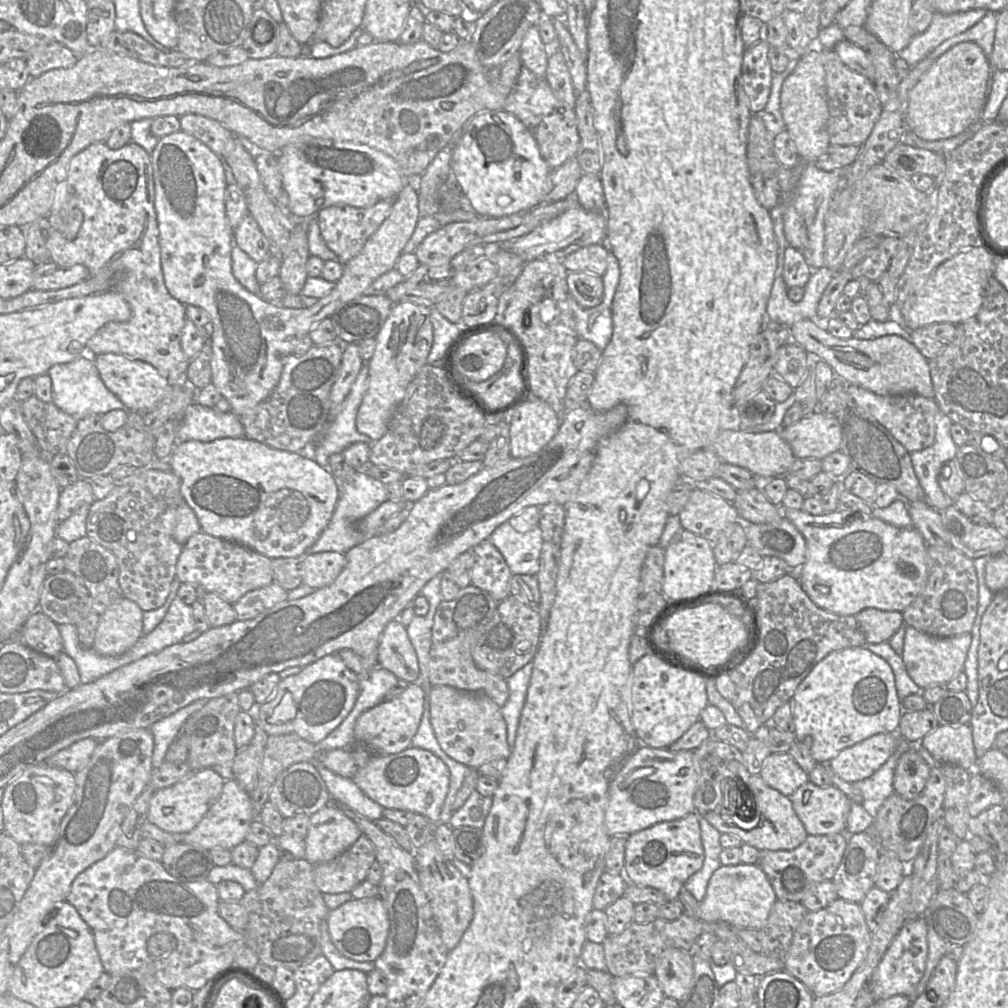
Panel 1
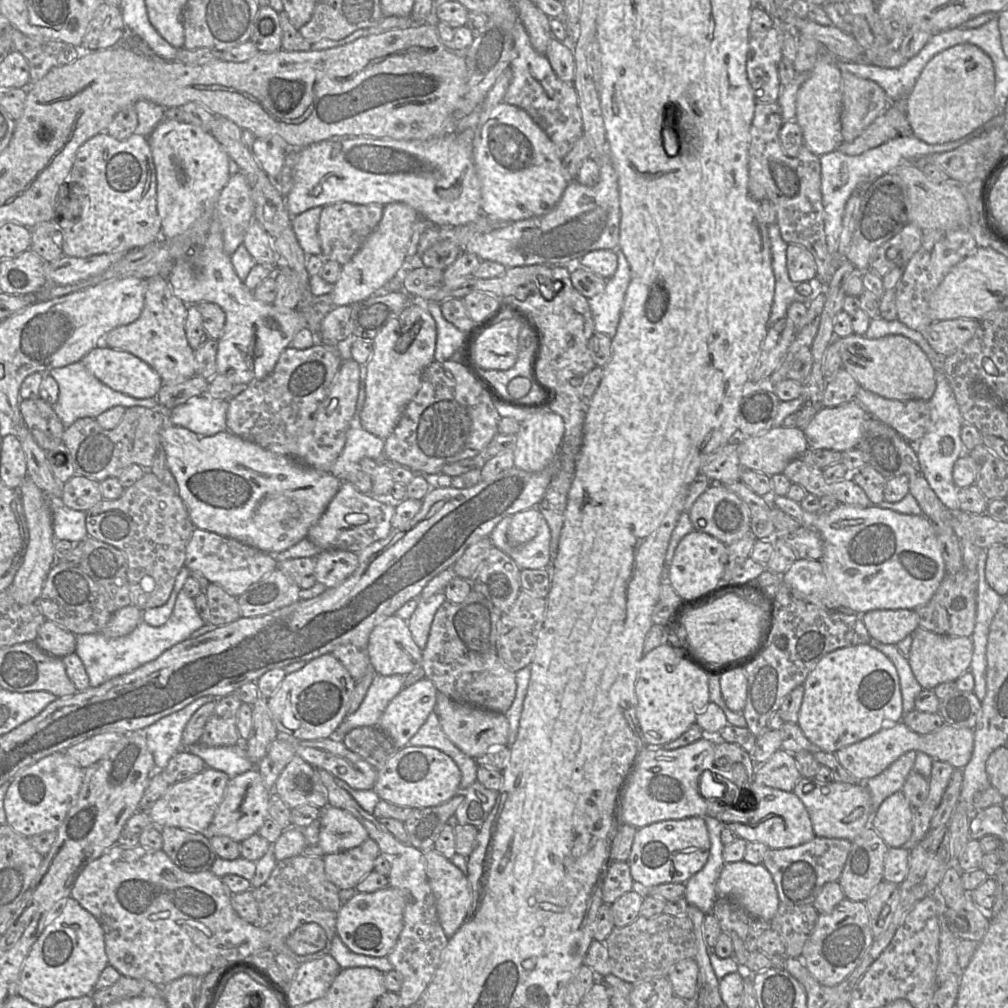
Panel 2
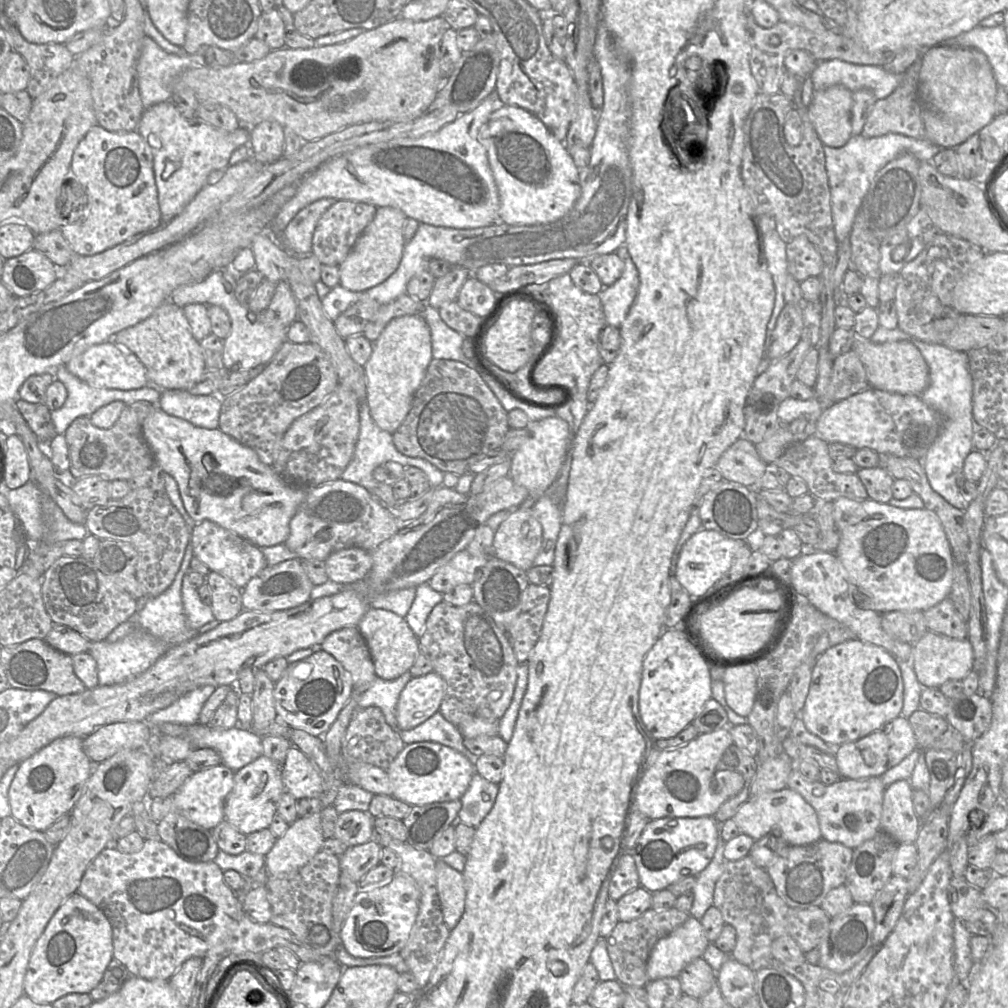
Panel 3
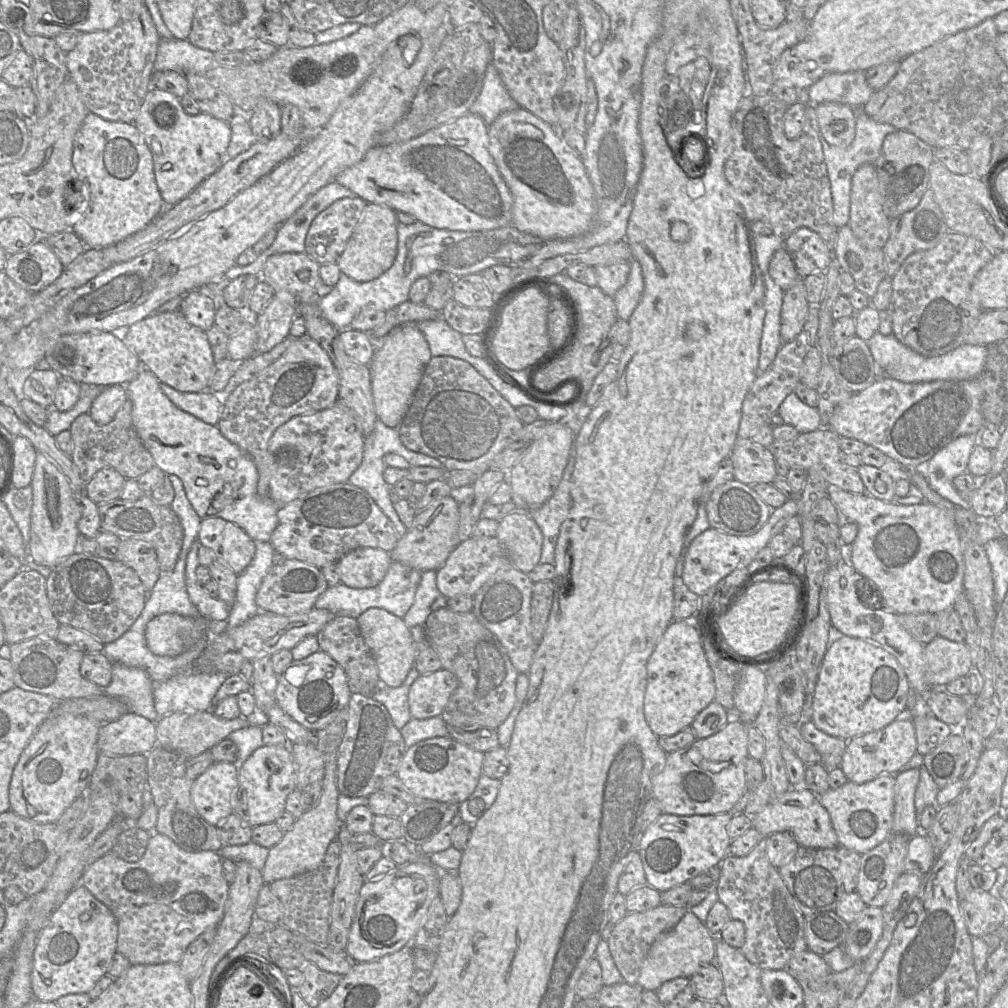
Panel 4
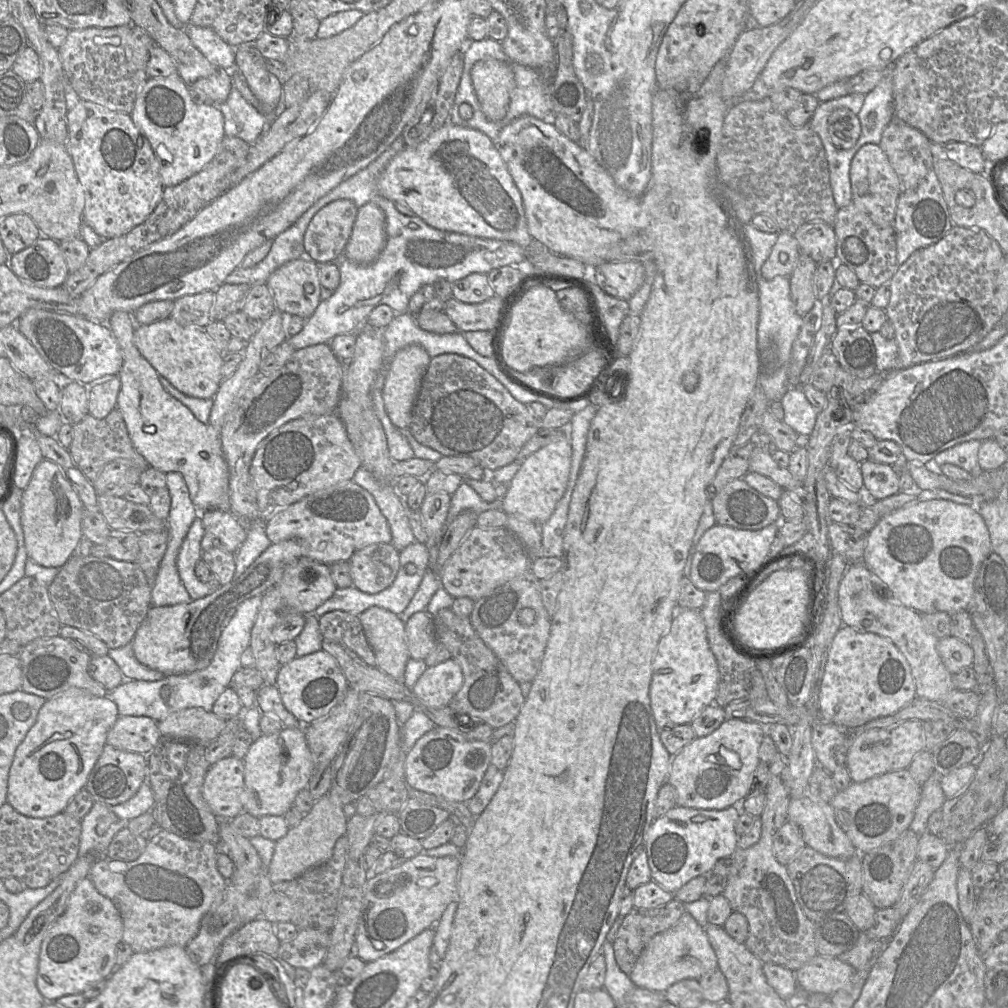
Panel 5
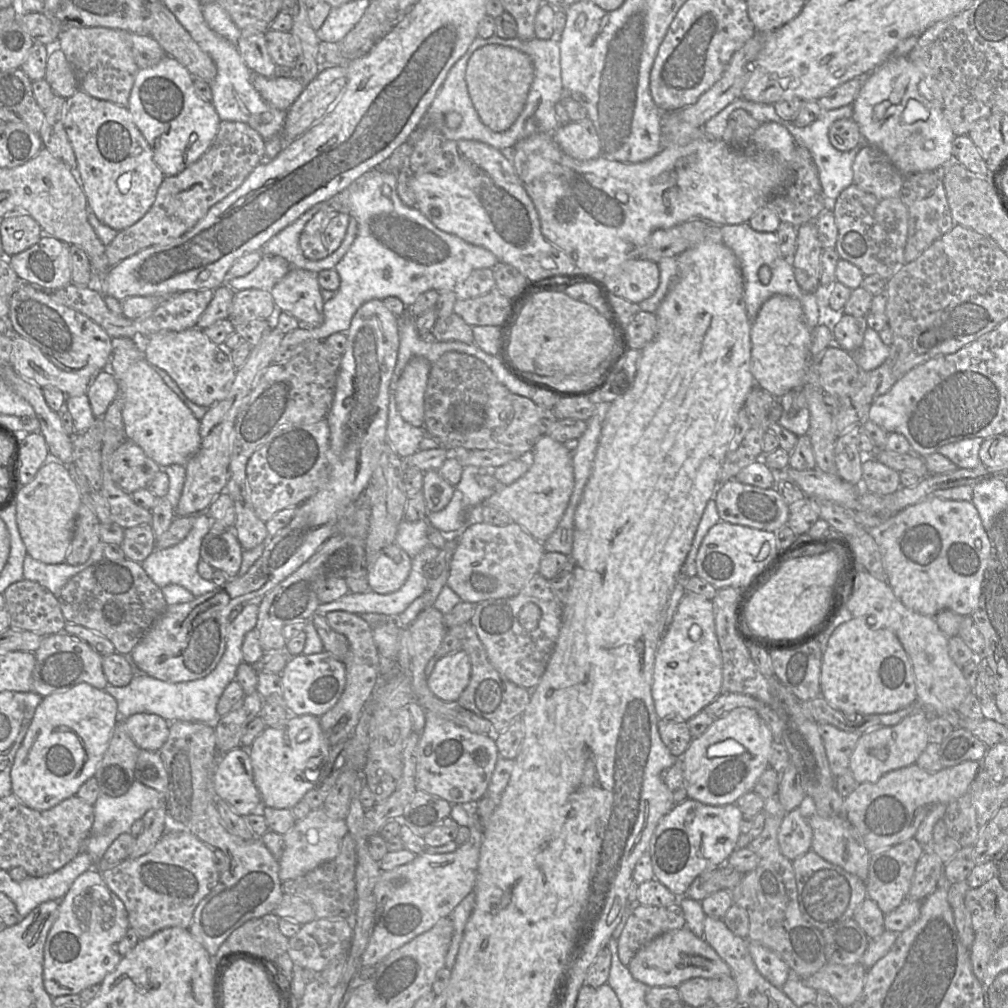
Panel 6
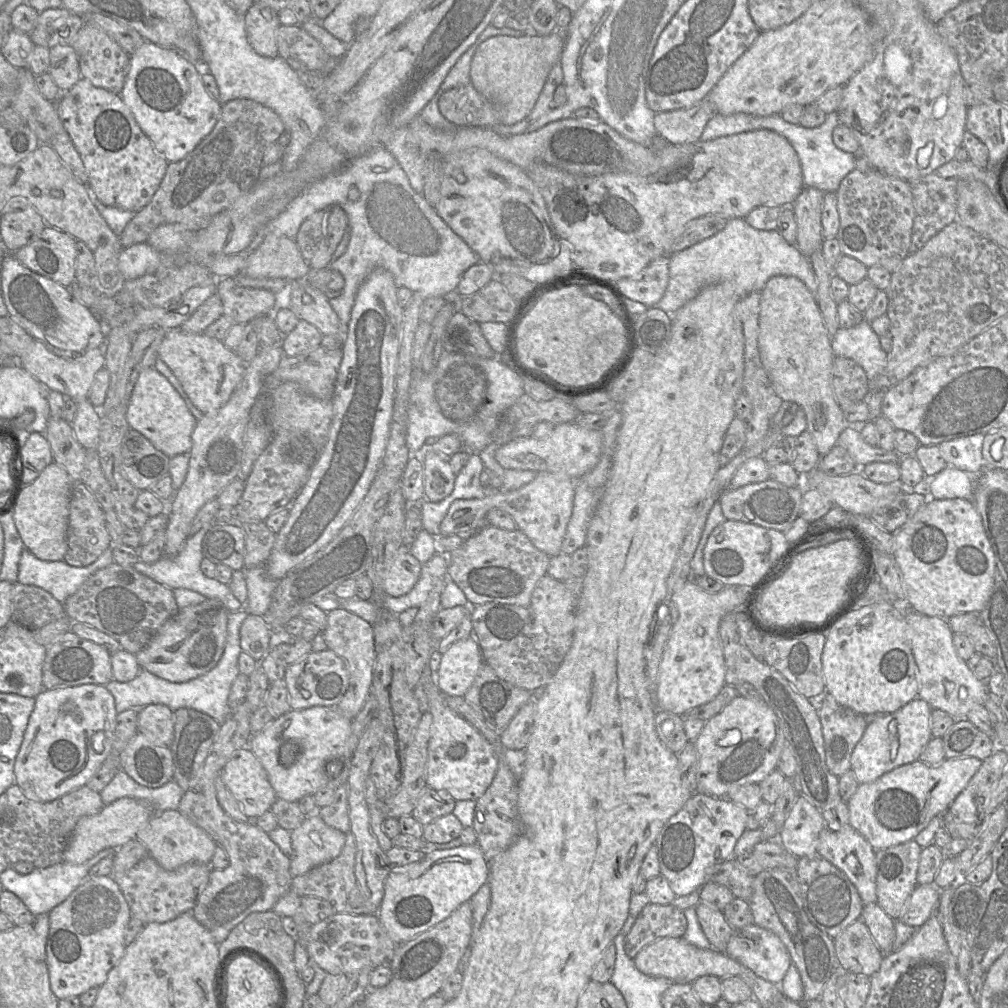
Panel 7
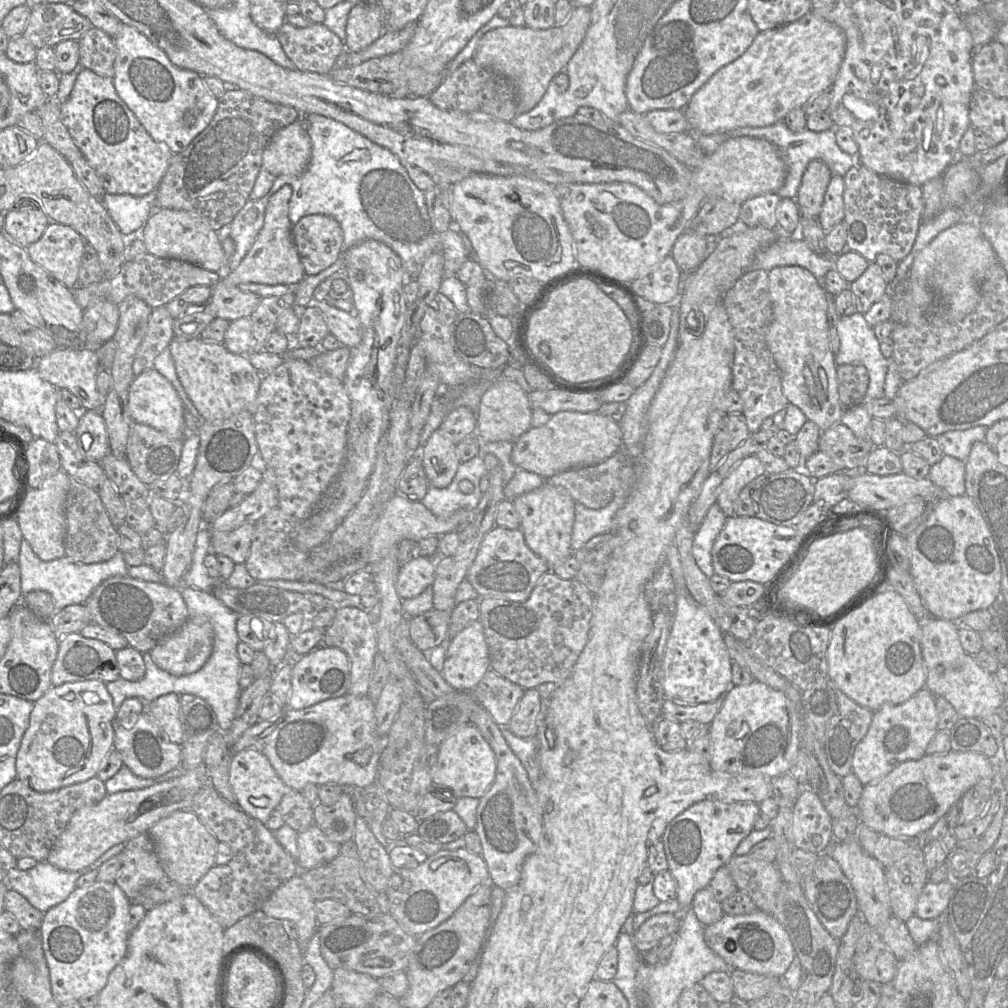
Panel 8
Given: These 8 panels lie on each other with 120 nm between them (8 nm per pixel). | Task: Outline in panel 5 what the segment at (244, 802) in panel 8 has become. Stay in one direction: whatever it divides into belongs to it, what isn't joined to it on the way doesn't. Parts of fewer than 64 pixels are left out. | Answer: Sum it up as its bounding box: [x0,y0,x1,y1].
[202,755,244,820]

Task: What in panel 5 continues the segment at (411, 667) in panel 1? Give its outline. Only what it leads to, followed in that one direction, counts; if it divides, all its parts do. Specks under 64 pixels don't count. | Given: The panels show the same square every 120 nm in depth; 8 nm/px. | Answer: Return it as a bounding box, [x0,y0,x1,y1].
[358,606,410,683]

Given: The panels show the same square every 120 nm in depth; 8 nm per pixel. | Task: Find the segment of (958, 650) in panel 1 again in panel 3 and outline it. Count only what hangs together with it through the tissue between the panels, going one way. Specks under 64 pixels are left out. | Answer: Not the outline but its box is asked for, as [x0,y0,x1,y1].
[912,631,974,688]

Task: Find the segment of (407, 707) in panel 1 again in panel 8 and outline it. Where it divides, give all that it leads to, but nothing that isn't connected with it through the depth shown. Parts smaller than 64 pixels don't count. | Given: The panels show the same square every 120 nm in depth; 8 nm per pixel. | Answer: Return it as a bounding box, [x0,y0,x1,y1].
[441,620,489,691]

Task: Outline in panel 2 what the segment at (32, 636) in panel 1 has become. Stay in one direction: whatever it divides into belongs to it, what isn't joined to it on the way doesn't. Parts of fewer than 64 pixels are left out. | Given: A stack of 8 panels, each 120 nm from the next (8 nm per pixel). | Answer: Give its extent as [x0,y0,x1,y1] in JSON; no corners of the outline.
[34,620,76,658]

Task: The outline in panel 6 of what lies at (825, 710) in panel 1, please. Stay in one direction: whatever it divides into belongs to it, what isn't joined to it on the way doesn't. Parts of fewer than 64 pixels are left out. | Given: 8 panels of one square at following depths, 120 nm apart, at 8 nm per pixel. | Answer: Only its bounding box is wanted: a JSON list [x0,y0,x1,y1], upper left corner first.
[820,616,917,714]

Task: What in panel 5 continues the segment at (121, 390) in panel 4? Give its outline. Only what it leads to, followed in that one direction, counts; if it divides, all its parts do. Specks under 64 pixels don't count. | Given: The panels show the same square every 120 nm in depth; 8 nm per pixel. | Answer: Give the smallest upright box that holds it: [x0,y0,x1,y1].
[88,376,121,419]

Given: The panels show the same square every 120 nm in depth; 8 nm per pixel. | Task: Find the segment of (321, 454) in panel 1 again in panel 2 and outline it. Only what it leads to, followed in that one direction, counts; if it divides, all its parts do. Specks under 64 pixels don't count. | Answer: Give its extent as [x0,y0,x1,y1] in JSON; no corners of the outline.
[330,364,404,481]

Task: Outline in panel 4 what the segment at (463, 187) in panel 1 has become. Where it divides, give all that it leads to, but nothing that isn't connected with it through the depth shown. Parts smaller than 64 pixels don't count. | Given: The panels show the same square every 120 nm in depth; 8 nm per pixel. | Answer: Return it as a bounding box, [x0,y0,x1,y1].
[488,107,597,239]

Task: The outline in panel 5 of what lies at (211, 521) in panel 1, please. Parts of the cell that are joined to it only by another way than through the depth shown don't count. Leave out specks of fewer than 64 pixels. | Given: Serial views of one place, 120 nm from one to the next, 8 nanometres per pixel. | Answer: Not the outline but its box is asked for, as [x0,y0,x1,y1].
[106,311,231,512]

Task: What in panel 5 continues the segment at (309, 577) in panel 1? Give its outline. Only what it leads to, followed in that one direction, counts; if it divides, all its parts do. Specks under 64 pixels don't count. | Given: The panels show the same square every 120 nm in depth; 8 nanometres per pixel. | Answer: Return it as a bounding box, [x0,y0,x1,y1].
[348,543,400,594]

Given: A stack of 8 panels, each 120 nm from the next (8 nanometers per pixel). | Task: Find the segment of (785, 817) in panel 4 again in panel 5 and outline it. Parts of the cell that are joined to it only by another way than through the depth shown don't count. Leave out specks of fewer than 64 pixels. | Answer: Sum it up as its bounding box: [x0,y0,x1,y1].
[788,786,858,859]

